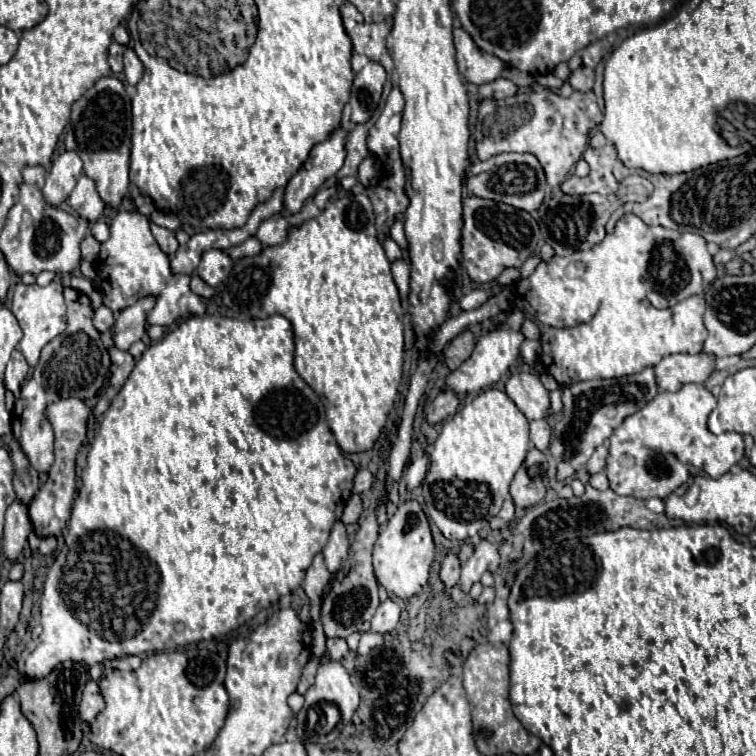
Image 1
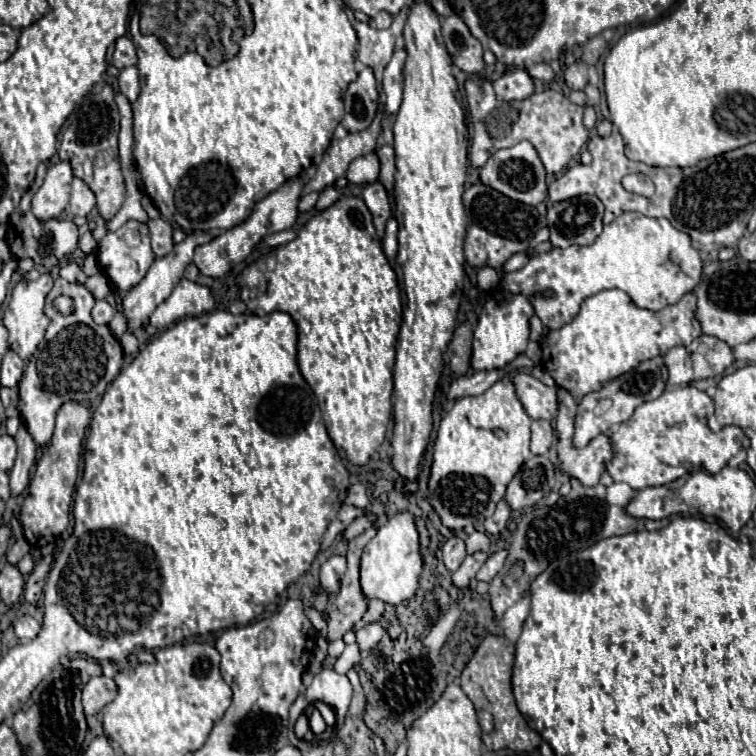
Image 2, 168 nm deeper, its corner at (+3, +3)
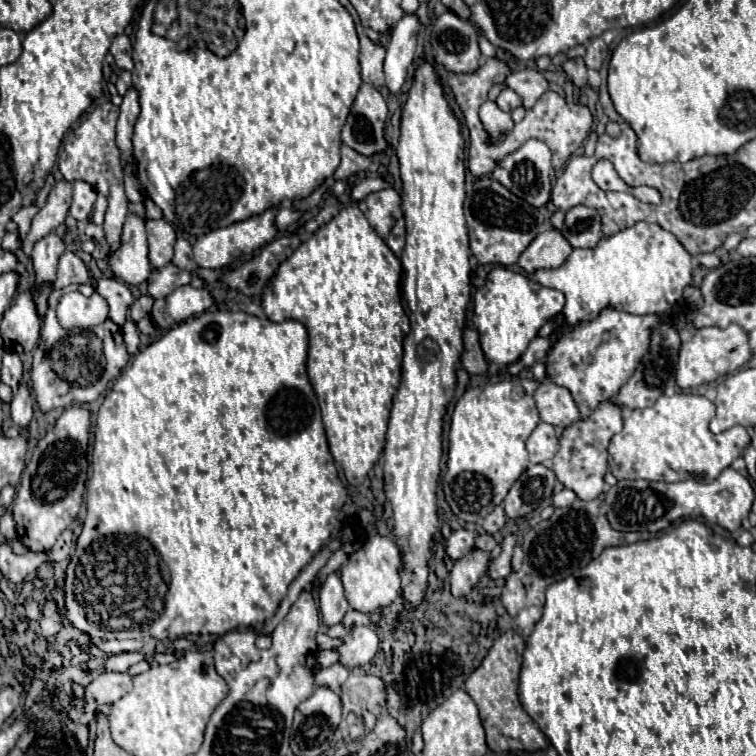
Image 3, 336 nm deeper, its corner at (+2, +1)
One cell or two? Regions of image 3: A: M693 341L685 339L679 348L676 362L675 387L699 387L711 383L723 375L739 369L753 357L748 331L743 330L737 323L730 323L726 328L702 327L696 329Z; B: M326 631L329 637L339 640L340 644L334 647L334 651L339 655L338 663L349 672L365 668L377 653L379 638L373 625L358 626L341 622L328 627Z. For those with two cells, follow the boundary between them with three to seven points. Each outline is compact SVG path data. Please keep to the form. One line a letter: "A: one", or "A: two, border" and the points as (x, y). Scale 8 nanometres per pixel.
A: one
B: one

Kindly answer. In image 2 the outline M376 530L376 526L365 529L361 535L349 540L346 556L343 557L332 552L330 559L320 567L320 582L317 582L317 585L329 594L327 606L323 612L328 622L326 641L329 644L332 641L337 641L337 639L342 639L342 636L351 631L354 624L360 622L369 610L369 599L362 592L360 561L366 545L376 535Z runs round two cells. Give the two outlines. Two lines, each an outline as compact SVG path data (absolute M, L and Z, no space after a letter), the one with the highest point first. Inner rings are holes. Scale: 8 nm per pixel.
M372 526L369 529L365 529L361 535L352 538L348 542L347 555L347 568L339 585L339 590L336 593L329 594L327 606L324 610L324 616L327 620L328 633L326 635L326 641L332 643L337 639L342 639L342 636L348 631L353 629L354 624L360 622L365 613L369 610L369 599L366 598L366 594L362 592L362 586L360 581L360 561L362 553L368 545L369 541L376 535L376 526Z
M330 553L330 559L320 567L320 582L321 586L328 594L336 593L341 585L341 580L346 572L347 559L342 555Z

